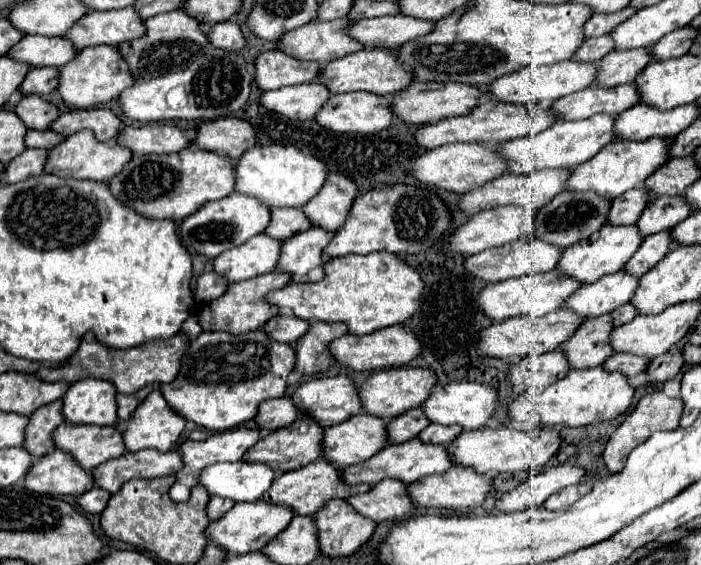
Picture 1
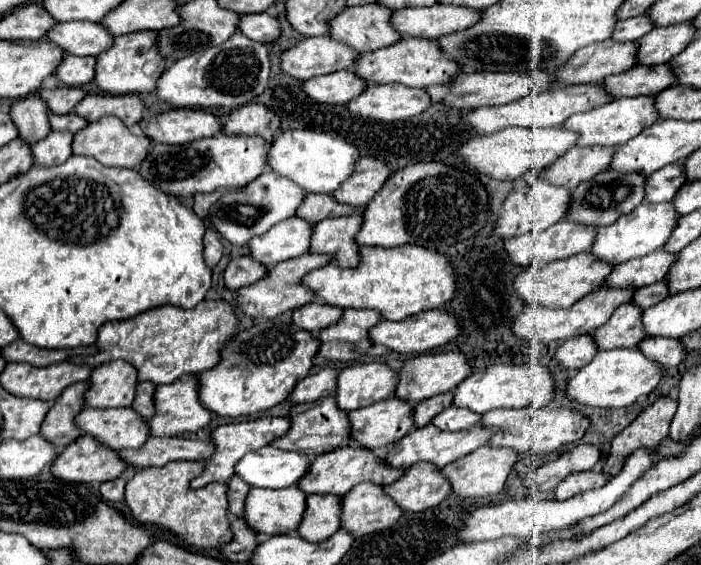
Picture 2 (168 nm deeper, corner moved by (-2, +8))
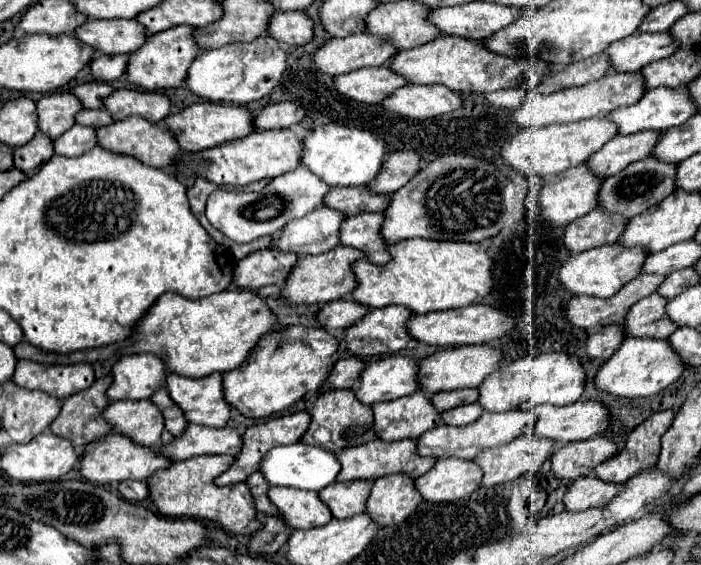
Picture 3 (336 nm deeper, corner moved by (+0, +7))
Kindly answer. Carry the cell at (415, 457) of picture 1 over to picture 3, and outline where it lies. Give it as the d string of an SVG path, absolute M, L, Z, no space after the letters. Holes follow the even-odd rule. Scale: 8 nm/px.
M509 410L509 412L483 412L473 424L467 424L465 428L453 428L453 426L435 426L433 430L427 430L423 436L417 438L415 452L419 456L457 456L461 460L471 460L477 456L481 448L495 448L501 444L507 444L523 434L525 426L531 426L535 416L531 412L523 410Z

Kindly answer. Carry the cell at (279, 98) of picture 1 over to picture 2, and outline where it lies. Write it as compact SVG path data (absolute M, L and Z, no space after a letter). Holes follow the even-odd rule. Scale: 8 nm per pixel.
M335 71L305 81L303 89L317 103L345 105L367 89L367 81L355 75L353 71Z

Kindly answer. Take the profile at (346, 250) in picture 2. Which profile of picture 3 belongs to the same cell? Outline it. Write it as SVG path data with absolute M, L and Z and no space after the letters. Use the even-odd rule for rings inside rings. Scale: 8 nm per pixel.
M357 214L357 216L345 218L339 228L339 242L343 246L353 246L361 250L371 264L385 264L389 260L389 254L387 254L387 244L381 240L381 234L379 234L381 216L383 214Z

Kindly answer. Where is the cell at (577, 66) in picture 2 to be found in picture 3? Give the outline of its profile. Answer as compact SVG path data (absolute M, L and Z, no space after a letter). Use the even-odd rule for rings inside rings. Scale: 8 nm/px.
M635 32L615 44L609 44L605 54L615 72L639 72L645 64L667 58L675 52L675 42L669 32L645 34Z

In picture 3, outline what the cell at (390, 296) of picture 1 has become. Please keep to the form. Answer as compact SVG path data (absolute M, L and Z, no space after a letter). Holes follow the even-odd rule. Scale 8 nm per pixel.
M403 240L391 244L391 260L383 266L373 266L365 258L351 264L357 278L357 286L351 292L351 300L367 308L383 308L389 304L405 306L413 314L425 314L433 310L449 310L479 302L491 292L491 258L481 244L469 242L439 242L439 240Z

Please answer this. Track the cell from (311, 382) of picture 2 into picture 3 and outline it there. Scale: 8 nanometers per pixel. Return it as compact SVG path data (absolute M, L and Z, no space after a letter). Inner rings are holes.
M359 358L339 360L333 364L323 386L325 388L345 388L345 390L353 388L353 384L357 384L357 376L361 374L361 368L365 368L365 362Z

